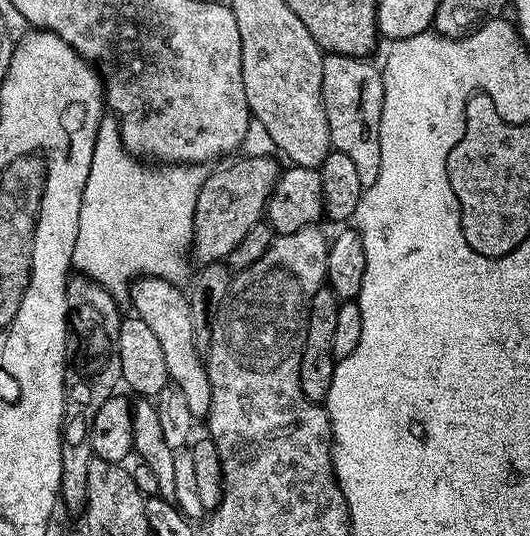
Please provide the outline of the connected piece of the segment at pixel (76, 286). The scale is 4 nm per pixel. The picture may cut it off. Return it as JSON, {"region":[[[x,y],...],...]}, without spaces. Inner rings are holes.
{"region":[[[81,274],[71,275],[66,281],[66,365],[64,366],[64,394],[66,395],[66,413],[62,419],[62,449],[60,462],[62,463],[62,481],[60,482],[61,507],[70,512],[81,513],[86,507],[88,494],[88,466],[94,461],[95,454],[90,445],[90,424],[94,420],[96,410],[108,402],[108,398],[115,395],[119,387],[122,371],[120,370],[120,326],[123,313],[118,313],[119,301],[112,293],[104,290],[99,284],[89,280]]]}

